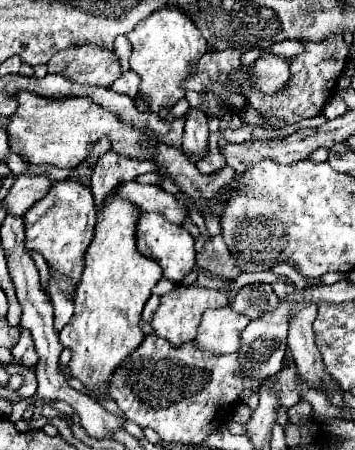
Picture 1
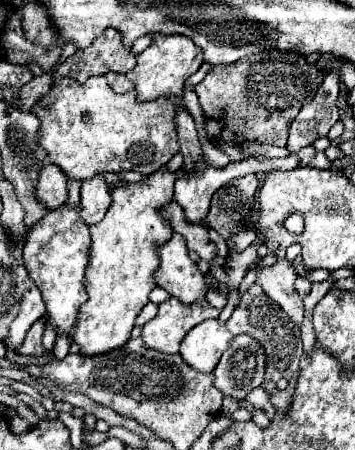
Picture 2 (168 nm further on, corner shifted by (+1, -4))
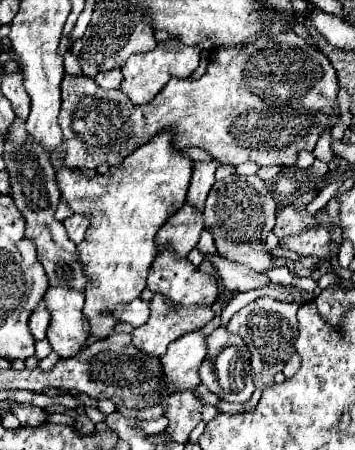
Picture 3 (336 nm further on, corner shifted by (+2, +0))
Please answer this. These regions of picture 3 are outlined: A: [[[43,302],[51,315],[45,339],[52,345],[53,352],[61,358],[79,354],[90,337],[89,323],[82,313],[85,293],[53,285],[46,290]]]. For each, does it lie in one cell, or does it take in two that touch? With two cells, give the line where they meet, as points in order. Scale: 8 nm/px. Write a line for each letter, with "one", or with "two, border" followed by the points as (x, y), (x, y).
A: one

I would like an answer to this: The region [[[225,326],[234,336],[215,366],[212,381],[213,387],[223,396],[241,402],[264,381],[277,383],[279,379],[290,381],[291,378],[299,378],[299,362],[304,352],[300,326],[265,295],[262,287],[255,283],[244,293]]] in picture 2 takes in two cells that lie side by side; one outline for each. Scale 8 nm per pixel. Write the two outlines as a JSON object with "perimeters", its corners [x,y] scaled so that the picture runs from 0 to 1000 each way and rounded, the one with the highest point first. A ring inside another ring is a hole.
{"perimeters":[[[[718,629],[687,651],[679,673],[662,682],[634,724],[648,742],[668,747],[693,740],[741,769],[749,796],[744,847],[780,851],[786,842],[817,847],[820,840],[842,840],[842,804],[856,782],[845,724],[837,724],[769,664],[746,656],[738,638]]],[[[693,740],[656,747],[645,773],[628,782],[600,824],[600,860],[623,869],[628,880],[656,882],[679,893],[710,864],[744,849],[746,813],[746,778],[727,758]]]]}

